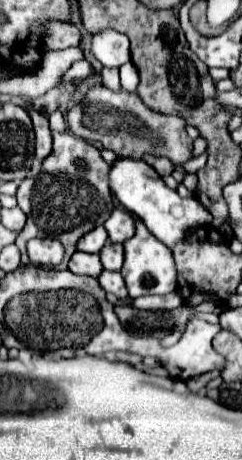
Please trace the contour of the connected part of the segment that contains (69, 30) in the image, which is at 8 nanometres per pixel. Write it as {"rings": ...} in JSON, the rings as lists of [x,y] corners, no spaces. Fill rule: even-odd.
{"rings":[[[51,21],[45,33],[43,49],[67,49],[77,47],[81,43],[81,31],[75,25],[63,25],[59,21]]]}

